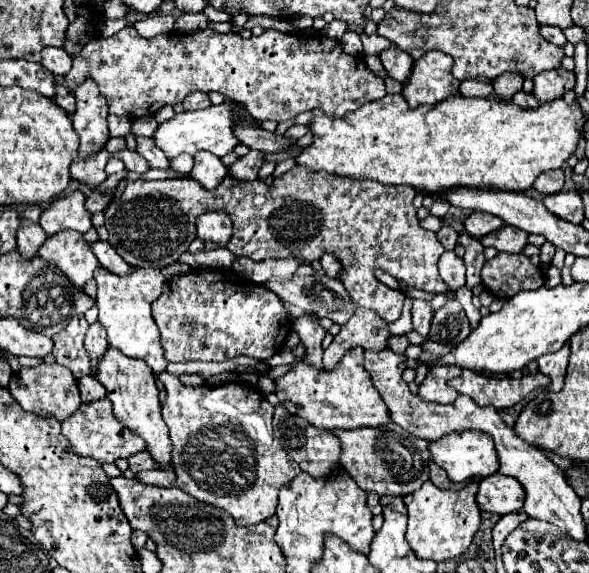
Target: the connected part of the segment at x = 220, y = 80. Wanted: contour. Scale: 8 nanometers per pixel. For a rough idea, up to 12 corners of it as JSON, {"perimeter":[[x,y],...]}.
{"perimeter":[[267,29],[91,39],[93,79],[135,119],[217,91],[257,121],[343,117],[387,95],[341,43]]}

